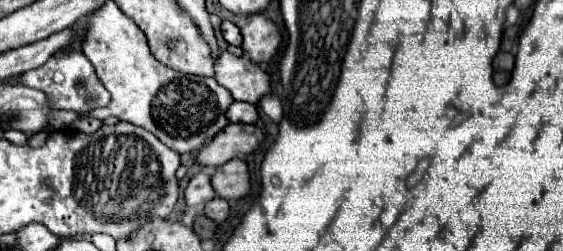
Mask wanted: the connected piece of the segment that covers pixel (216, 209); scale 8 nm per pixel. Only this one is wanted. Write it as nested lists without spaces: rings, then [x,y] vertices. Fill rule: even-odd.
[[[214,197],[206,203],[206,209],[204,209],[204,215],[216,223],[222,223],[230,213],[230,207],[228,207],[228,201],[226,199],[220,199],[220,197]]]

